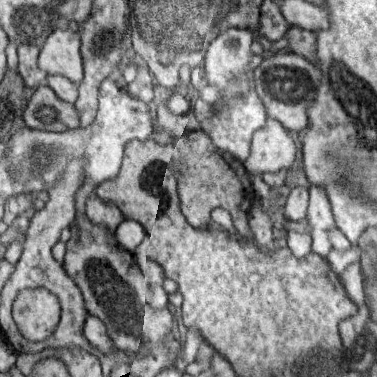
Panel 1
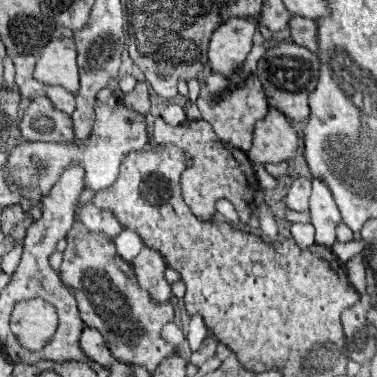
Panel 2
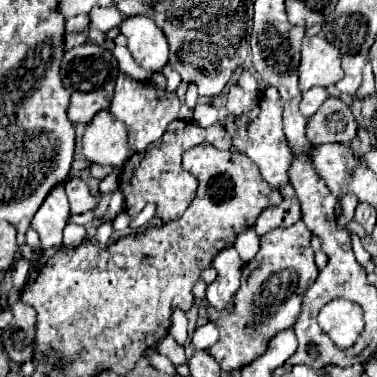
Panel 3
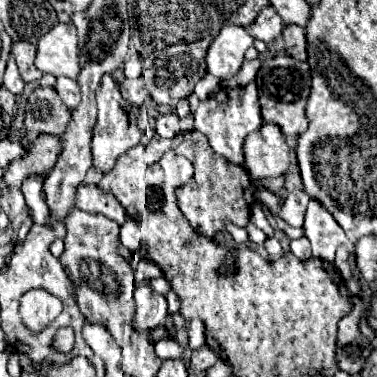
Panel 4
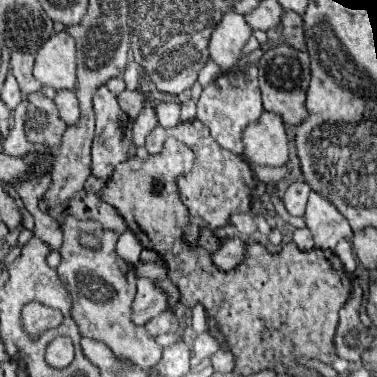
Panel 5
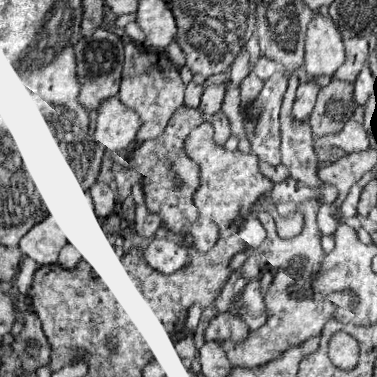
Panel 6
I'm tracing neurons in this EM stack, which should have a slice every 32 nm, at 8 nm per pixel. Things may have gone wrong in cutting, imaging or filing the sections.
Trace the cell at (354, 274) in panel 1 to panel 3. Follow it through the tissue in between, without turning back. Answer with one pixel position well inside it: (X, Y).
(20, 271)

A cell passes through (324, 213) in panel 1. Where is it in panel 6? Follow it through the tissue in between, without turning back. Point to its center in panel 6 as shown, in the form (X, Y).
(41, 246)

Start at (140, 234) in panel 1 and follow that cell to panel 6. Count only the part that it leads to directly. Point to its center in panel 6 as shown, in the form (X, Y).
(253, 233)

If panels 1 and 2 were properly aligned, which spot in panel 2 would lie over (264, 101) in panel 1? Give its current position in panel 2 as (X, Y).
(267, 91)

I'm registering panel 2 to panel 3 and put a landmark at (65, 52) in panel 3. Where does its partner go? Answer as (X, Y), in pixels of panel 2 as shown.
(311, 52)

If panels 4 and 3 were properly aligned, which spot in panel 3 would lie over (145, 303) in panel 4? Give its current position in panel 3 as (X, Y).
(229, 292)

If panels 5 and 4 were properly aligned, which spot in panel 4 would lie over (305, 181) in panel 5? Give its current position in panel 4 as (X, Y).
(303, 192)

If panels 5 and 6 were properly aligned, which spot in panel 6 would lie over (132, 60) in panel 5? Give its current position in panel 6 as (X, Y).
(254, 41)

